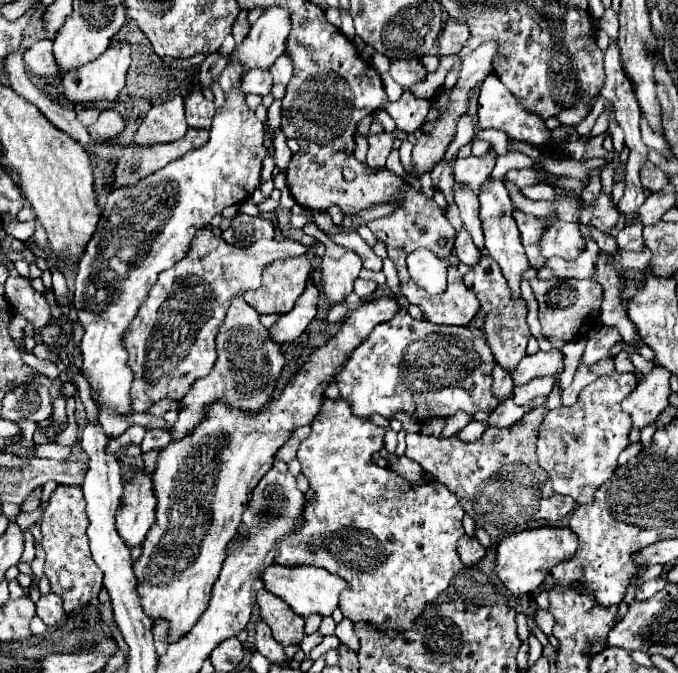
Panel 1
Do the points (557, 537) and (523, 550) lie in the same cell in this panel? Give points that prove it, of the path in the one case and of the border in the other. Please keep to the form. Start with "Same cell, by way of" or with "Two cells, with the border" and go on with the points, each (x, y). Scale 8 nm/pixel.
Same cell, by way of (539, 536)

